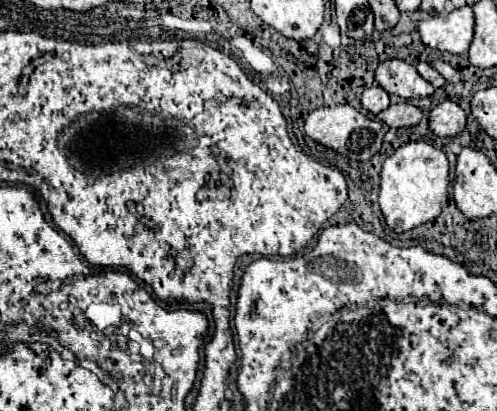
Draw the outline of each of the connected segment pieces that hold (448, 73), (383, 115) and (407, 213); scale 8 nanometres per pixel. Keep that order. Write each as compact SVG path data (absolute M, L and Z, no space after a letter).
M436 60L436 62L432 62L432 68L436 68L448 82L460 82L460 74L450 64L446 64L442 60Z
M398 102L398 104L392 104L386 110L382 110L376 118L380 122L388 124L390 128L410 128L420 122L422 112L408 102Z
M422 140L400 146L384 160L380 172L378 202L388 228L394 232L406 232L438 218L448 194L448 184L448 158L442 150L436 150Z

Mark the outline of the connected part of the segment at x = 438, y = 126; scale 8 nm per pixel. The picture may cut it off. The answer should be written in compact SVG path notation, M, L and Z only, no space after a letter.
M456 102L438 104L430 116L428 126L436 136L458 136L466 126L466 112Z

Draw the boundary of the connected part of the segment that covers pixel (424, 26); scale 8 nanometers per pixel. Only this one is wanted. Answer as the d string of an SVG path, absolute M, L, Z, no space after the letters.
M470 6L456 8L448 14L438 14L418 24L420 38L426 46L440 52L464 54L470 48L474 34L474 14Z

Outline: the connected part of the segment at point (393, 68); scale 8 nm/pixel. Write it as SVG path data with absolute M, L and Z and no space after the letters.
M386 60L380 64L376 70L376 80L388 94L396 94L404 100L434 94L434 86L422 80L416 68L404 60Z

